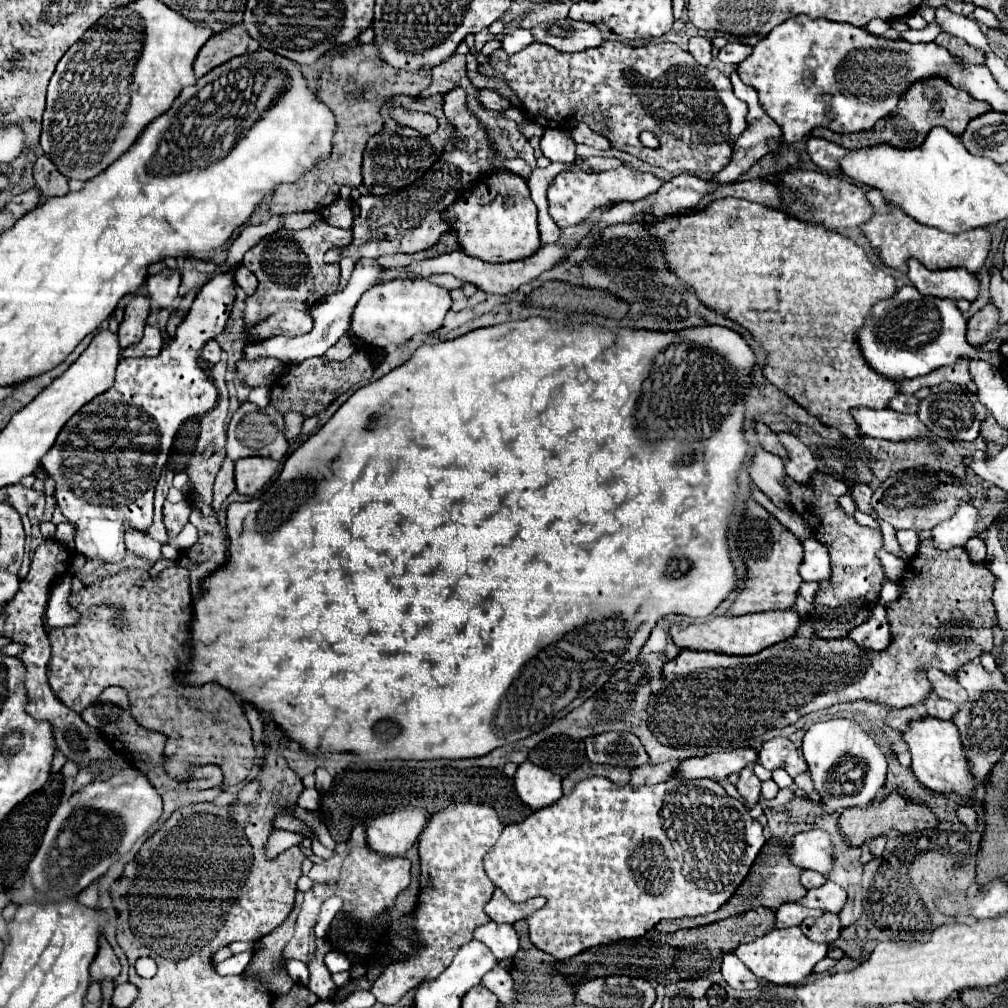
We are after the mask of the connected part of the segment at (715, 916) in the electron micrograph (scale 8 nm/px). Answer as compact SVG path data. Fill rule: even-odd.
M770 838L764 848L760 850L758 858L754 860L752 868L750 868L750 874L746 876L746 880L738 886L738 890L734 892L734 896L718 910L718 912L712 912L712 914L704 914L704 916L698 916L698 918L680 918L680 920L662 920L656 930L660 932L676 932L676 930L682 930L682 928L696 928L696 926L704 926L704 924L712 924L712 922L718 922L718 920L724 920L724 918L730 918L734 914L742 914L742 912L748 912L748 910L754 910L758 906L766 906L766 908L772 908L776 910L780 904L784 902L798 902L806 890L802 888L800 884L800 872L802 868L794 866L788 858L788 846L778 840L778 838Z

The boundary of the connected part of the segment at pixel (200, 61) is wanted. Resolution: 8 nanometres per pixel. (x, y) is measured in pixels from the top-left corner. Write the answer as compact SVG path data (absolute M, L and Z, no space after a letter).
M236 24L208 38L208 42L202 46L194 62L194 74L200 78L202 74L208 74L212 68L224 64L226 60L252 54L256 50L258 50L256 40L240 24Z

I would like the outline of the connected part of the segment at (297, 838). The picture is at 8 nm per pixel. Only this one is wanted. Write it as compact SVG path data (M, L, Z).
M274 830L268 844L266 844L266 858L276 858L280 852L288 850L290 846L296 846L302 842L302 836L296 832L286 832L286 830Z

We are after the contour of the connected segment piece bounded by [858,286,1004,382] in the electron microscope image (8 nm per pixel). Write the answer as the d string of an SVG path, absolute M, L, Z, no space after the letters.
M902 286L890 300L874 304L864 326L858 330L858 346L870 368L894 382L952 366L962 356L987 361L997 368L1004 362L1000 352L979 352L966 342L966 320L952 300L924 296L914 286Z

